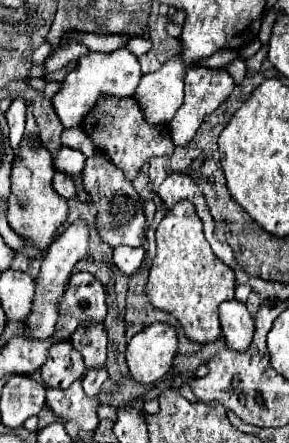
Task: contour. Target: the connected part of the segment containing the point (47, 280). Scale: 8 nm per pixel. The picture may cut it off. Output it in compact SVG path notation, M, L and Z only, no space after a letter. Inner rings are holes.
M75 222L71 224L61 236L59 240L55 240L43 262L41 262L41 270L37 274L37 286L35 286L35 294L33 294L33 306L31 306L31 314L27 316L25 320L25 326L27 326L27 334L35 340L45 340L49 336L53 336L55 332L55 324L57 324L57 316L59 316L59 300L63 298L63 292L69 284L69 278L71 278L71 270L73 266L87 254L87 226L83 222Z

